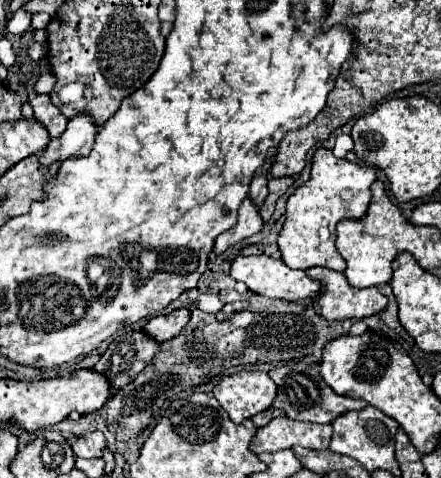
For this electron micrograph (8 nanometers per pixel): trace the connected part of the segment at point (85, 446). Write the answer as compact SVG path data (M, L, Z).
M94 430L94 432L90 432L90 434L78 436L76 442L72 444L72 450L74 450L74 454L80 456L80 458L100 458L104 446L106 446L104 434L98 432L98 430Z

